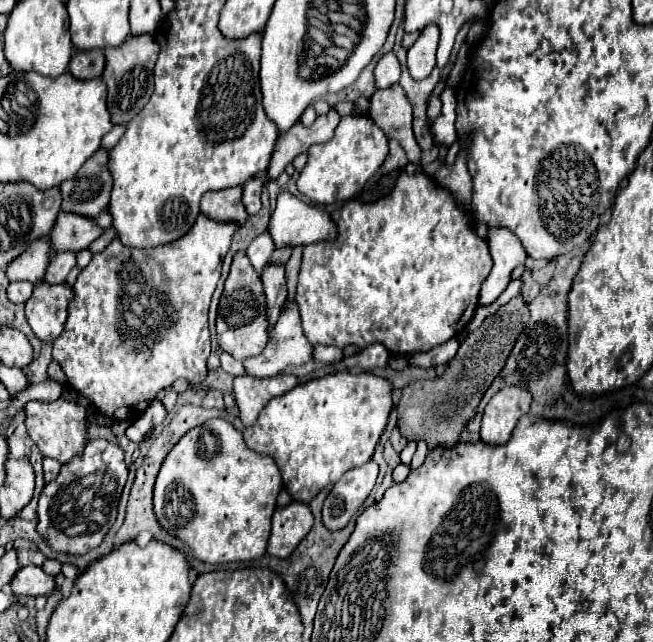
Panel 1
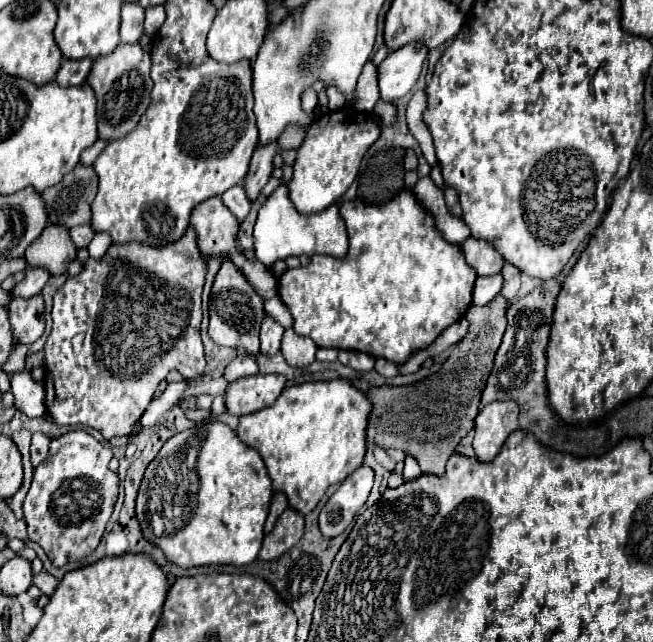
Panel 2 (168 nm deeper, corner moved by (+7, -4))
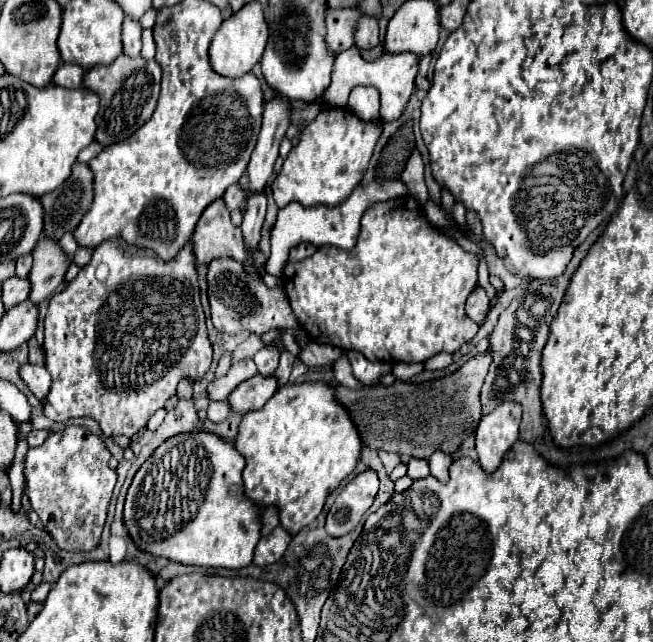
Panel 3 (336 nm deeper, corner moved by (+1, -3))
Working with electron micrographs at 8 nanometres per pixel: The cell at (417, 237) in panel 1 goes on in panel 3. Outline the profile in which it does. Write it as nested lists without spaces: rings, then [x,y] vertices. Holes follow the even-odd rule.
[[[408,195],[368,207],[354,249],[342,251],[324,245],[312,257],[288,263],[282,277],[296,319],[312,341],[360,351],[370,361],[424,363],[440,351],[458,351],[478,331],[478,325],[464,311],[466,297],[478,283],[478,257],[464,251],[456,239],[434,231],[422,207]],[[342,267],[346,273],[338,275]],[[356,267],[360,267],[360,275],[352,275]]]

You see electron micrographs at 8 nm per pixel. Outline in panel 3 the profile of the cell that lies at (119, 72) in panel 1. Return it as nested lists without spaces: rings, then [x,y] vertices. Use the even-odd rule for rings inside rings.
[[[120,55],[112,65],[96,65],[88,69],[84,75],[84,87],[100,97],[94,139],[104,147],[120,143],[152,117],[160,95],[160,65],[156,61],[144,61],[142,57],[130,59]]]

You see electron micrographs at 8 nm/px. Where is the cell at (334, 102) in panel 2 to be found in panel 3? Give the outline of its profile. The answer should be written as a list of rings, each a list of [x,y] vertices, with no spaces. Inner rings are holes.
[[[354,47],[342,51],[336,57],[334,63],[334,71],[332,71],[332,83],[328,87],[328,91],[324,93],[324,99],[320,101],[322,105],[328,107],[345,108],[348,97],[354,85],[372,85],[380,91],[380,99],[382,99],[382,121],[394,121],[402,115],[412,91],[414,91],[414,79],[418,73],[418,57],[414,53],[384,53],[374,61],[364,61],[360,57],[360,51]]]

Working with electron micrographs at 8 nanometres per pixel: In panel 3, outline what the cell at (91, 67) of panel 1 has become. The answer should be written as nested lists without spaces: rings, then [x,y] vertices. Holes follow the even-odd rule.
[[[62,63],[60,69],[56,69],[56,73],[52,77],[52,83],[60,85],[60,87],[66,87],[66,89],[78,89],[78,87],[82,87],[82,77],[84,77],[82,67]]]

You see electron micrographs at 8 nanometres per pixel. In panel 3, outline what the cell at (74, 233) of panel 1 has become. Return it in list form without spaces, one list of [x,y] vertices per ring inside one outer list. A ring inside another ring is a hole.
[[[42,237],[36,243],[36,249],[32,251],[32,255],[34,255],[34,265],[28,275],[32,293],[28,295],[28,299],[34,305],[38,305],[48,295],[52,295],[58,287],[62,287],[70,259],[58,247],[58,243],[52,239],[48,241],[48,237]]]

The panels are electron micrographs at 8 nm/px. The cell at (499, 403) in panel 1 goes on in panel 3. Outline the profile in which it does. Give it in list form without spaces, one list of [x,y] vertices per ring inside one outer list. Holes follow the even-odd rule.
[[[502,403],[484,415],[476,427],[478,463],[486,473],[494,473],[506,451],[518,441],[518,425],[522,407],[518,403]]]

